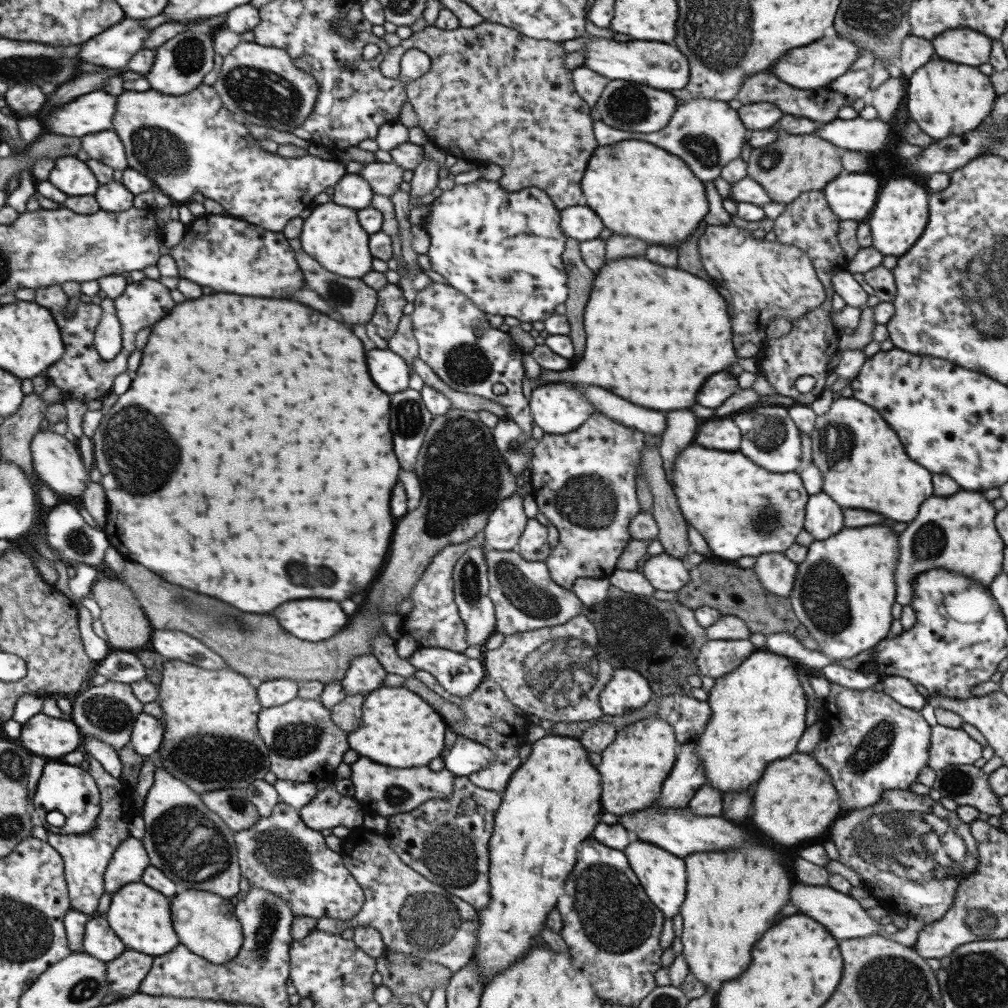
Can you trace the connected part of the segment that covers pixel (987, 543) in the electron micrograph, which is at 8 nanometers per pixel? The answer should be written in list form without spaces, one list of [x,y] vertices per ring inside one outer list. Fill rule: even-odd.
[[[960,489],[956,494],[948,498],[932,496],[922,506],[914,522],[908,524],[908,530],[900,534],[899,559],[895,570],[894,582],[896,582],[896,602],[902,607],[910,606],[914,598],[914,580],[920,573],[930,569],[944,569],[951,573],[958,573],[964,578],[970,578],[972,582],[978,582],[982,586],[990,586],[990,583],[1002,572],[1002,550],[1004,542],[998,536],[994,528],[994,506],[980,494],[980,492]]]

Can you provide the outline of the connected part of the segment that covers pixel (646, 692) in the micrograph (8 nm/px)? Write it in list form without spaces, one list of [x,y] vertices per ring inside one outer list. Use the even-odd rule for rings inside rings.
[[[620,668],[613,672],[612,678],[599,694],[599,700],[604,714],[622,716],[642,708],[657,695],[652,694],[652,688],[644,676],[630,668]]]

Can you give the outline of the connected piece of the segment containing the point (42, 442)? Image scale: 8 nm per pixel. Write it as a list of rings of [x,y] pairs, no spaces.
[[[48,427],[32,439],[31,451],[33,456],[33,470],[39,481],[46,483],[54,492],[68,496],[82,497],[91,482],[91,474],[82,463],[78,443],[70,442],[64,435],[58,434]]]

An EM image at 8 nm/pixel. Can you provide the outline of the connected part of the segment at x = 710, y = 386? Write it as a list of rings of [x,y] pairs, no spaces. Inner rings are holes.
[[[718,372],[718,374],[710,376],[708,382],[702,386],[696,402],[706,408],[718,408],[726,398],[730,398],[732,394],[740,390],[738,378],[734,378],[726,372]]]

